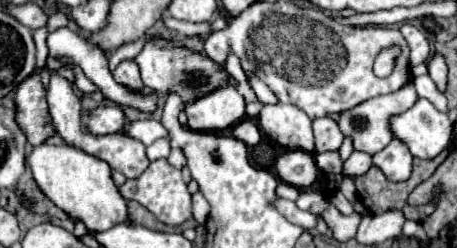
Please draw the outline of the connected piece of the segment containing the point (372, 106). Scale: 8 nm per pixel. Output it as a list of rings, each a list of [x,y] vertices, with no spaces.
[[[408,82],[406,86],[402,86],[400,90],[396,90],[392,94],[386,94],[386,96],[380,96],[380,98],[372,98],[372,100],[362,102],[360,106],[356,106],[352,110],[346,110],[338,118],[338,126],[340,126],[340,130],[342,130],[344,136],[350,136],[354,140],[354,150],[368,152],[368,154],[376,154],[384,146],[388,146],[390,140],[392,140],[392,134],[388,134],[388,118],[392,114],[406,112],[408,108],[414,106],[416,100],[418,100],[416,88],[414,88],[412,82]]]

